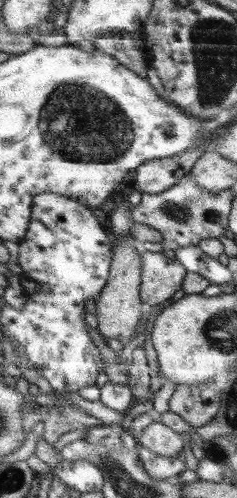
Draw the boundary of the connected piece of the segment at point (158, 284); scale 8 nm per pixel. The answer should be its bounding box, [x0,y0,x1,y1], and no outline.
[141,250,186,306]

